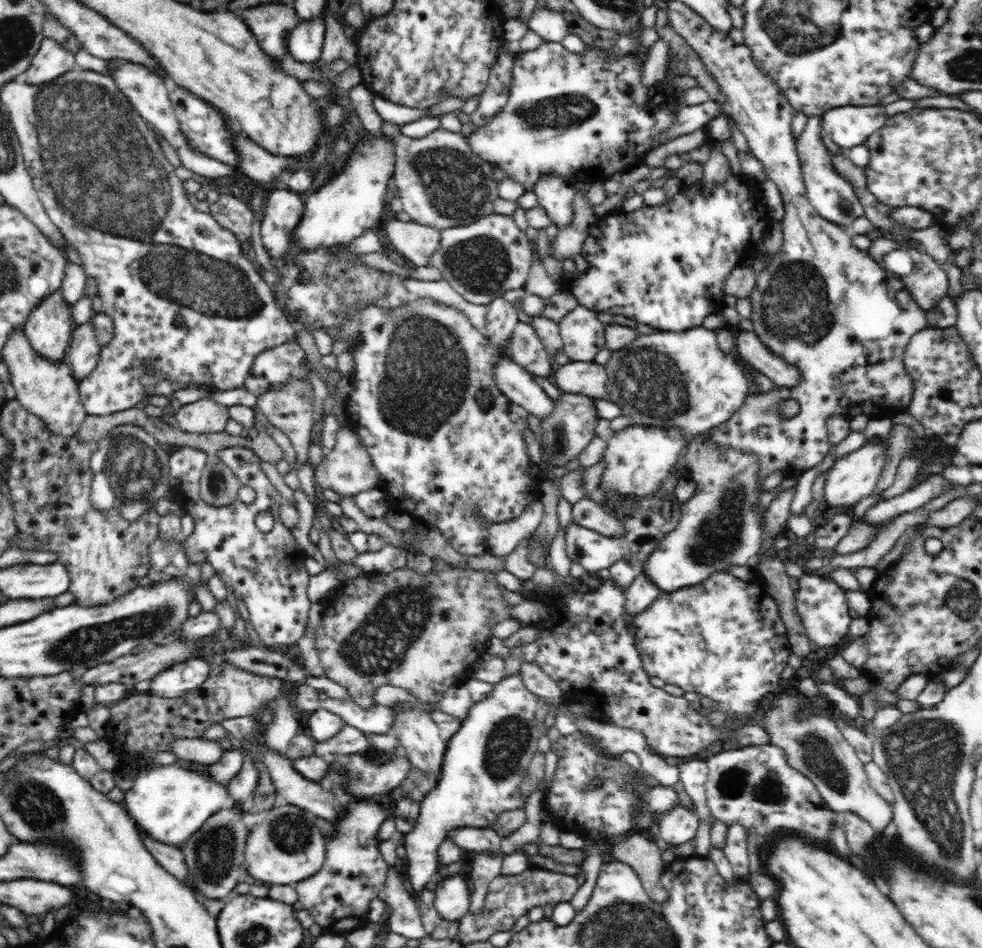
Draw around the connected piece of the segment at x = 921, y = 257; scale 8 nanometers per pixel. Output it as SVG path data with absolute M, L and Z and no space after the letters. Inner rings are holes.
M912 249L914 266L911 278L904 280L904 286L912 293L914 301L927 311L948 295L947 270L927 253Z

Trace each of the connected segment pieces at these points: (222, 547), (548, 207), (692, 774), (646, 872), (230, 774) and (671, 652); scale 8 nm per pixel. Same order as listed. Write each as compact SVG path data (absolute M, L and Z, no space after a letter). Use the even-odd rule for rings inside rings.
M228 447L216 453L222 462L231 468L234 475L240 480L241 485L250 486L256 492L256 497L249 504L237 498L230 509L215 509L201 499L200 480L202 470L206 466L209 453L196 450L176 450L172 453L172 458L168 457L168 475L172 474L172 484L176 495L176 506L180 507L183 514L194 518L194 530L188 536L182 538L184 553L190 564L209 562L214 568L214 574L218 574L224 582L228 591L234 591L236 599L242 599L248 607L250 621L253 628L258 633L262 644L270 648L275 648L282 644L296 644L305 633L305 626L310 612L310 605L313 603L307 595L308 581L311 575L306 570L304 562L304 551L298 548L290 528L283 525L280 516L280 507L284 499L272 486L266 474L261 470L259 458L251 449L245 447ZM260 512L270 512L274 518L274 525L269 532L262 532L256 527L254 520Z
M558 175L541 176L533 184L538 206L542 207L550 222L560 227L570 224L573 217L573 184Z
M680 760L676 761L676 765L679 770L679 780L682 780L686 792L692 798L699 818L712 826L716 819L713 819L710 807L707 806L706 784L709 768L706 760Z
M635 831L633 835L612 846L611 860L622 861L638 874L643 887L654 902L662 904L669 897L661 883L662 874L668 868L661 850L654 842L654 836Z
M238 748L224 750L218 762L211 765L200 765L189 760L177 758L176 763L184 768L200 770L202 774L210 774L216 782L227 786L229 781L240 771L243 764L243 754Z
M714 572L702 584L675 589L671 593L663 592L642 614L634 616L634 645L636 645L636 649L638 649L640 657L642 657L644 671L648 673L648 676L658 676L658 678L664 680L665 684L678 686L684 692L697 692L701 694L706 704L715 703L715 706L709 706L713 708L712 710L724 711L727 713L727 716L739 718L743 722L749 722L754 715L759 717L761 712L759 702L764 697L778 693L778 684L780 684L781 679L780 674L782 674L782 670L788 664L788 657L792 653L789 638L785 634L785 625L781 622L779 614L780 612L775 600L767 594L766 584L763 579L757 577L754 580L745 582L734 577L734 575L730 575L729 572Z

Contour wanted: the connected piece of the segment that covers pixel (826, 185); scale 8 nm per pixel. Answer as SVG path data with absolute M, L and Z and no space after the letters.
M820 116L808 117L803 131L797 138L796 146L808 200L822 218L849 228L853 220L865 216L864 209L853 186L836 172L832 164L830 151L822 142L823 129Z

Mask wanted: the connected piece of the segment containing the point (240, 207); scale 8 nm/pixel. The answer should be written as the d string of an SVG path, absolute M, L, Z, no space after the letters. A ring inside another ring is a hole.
M220 193L218 200L211 203L209 208L209 213L220 226L233 232L241 242L248 241L254 224L254 213L250 206L237 199L234 194Z

